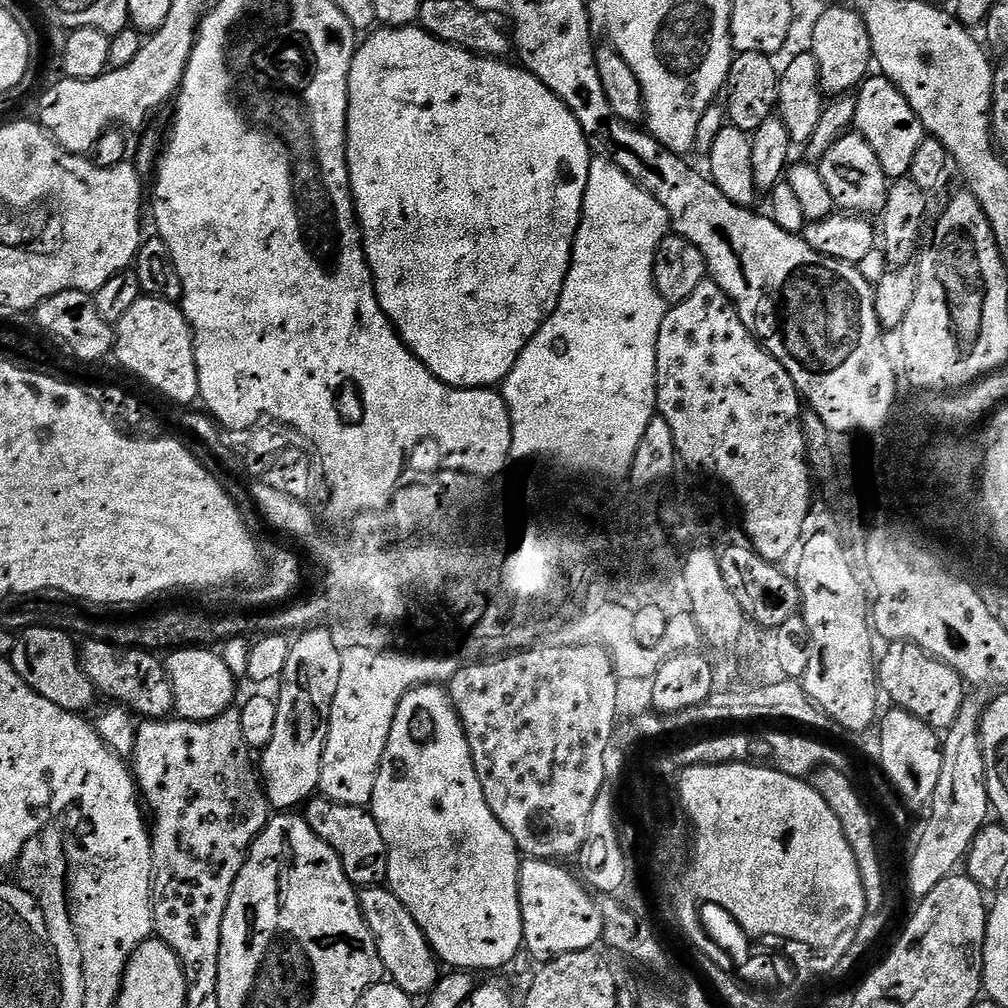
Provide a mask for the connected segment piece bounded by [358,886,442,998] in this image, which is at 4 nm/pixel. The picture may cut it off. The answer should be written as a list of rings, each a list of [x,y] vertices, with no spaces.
[[[387,886],[361,888],[358,895],[360,909],[366,918],[366,926],[370,926],[370,934],[374,934],[374,942],[378,946],[378,954],[382,958],[387,979],[397,984],[407,996],[427,997],[439,983],[442,968],[410,910],[406,910],[406,906],[398,902],[398,898]]]

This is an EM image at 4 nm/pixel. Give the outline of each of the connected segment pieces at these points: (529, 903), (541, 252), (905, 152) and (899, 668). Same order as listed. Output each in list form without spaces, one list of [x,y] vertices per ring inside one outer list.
[[[528,858],[520,865],[524,948],[539,962],[557,960],[559,956],[575,952],[586,952],[595,949],[596,943],[601,943],[604,935],[604,912],[596,905],[597,897],[577,880],[564,866],[550,860]]]
[[[380,26],[363,37],[350,66],[348,181],[352,187],[352,203],[356,205],[356,219],[360,222],[364,253],[372,271],[376,297],[408,349],[451,388],[503,385],[510,370],[514,370],[514,362],[518,362],[522,350],[558,306],[558,298],[572,264],[572,247],[576,231],[580,229],[580,216],[584,213],[584,195],[593,154],[578,118],[574,118],[572,111],[535,74],[508,62],[504,58],[477,56],[457,44],[447,44],[419,26]]]
[[[883,74],[869,75],[860,85],[858,95],[858,114],[854,125],[855,131],[874,146],[874,154],[878,154],[878,162],[882,162],[882,170],[889,181],[903,180],[908,176],[910,166],[914,162],[914,153],[926,138],[926,133],[918,114],[914,114],[914,106]]]
[[[898,642],[889,643],[888,648],[878,660],[878,687],[885,697],[892,699],[895,707],[914,714],[922,722],[937,730],[947,730],[954,726],[954,718],[958,718],[958,710],[962,710],[962,702],[966,698],[966,682],[949,664],[942,662],[937,656],[931,656],[917,644]]]

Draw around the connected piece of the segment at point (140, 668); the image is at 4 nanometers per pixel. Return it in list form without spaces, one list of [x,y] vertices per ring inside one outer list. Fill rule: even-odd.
[[[88,638],[84,648],[79,649],[80,665],[84,667],[89,682],[96,688],[101,697],[109,696],[109,701],[131,710],[137,717],[144,720],[163,720],[171,717],[174,712],[174,690],[170,686],[170,678],[165,661],[159,655],[142,648],[119,648],[107,644],[104,640]]]

